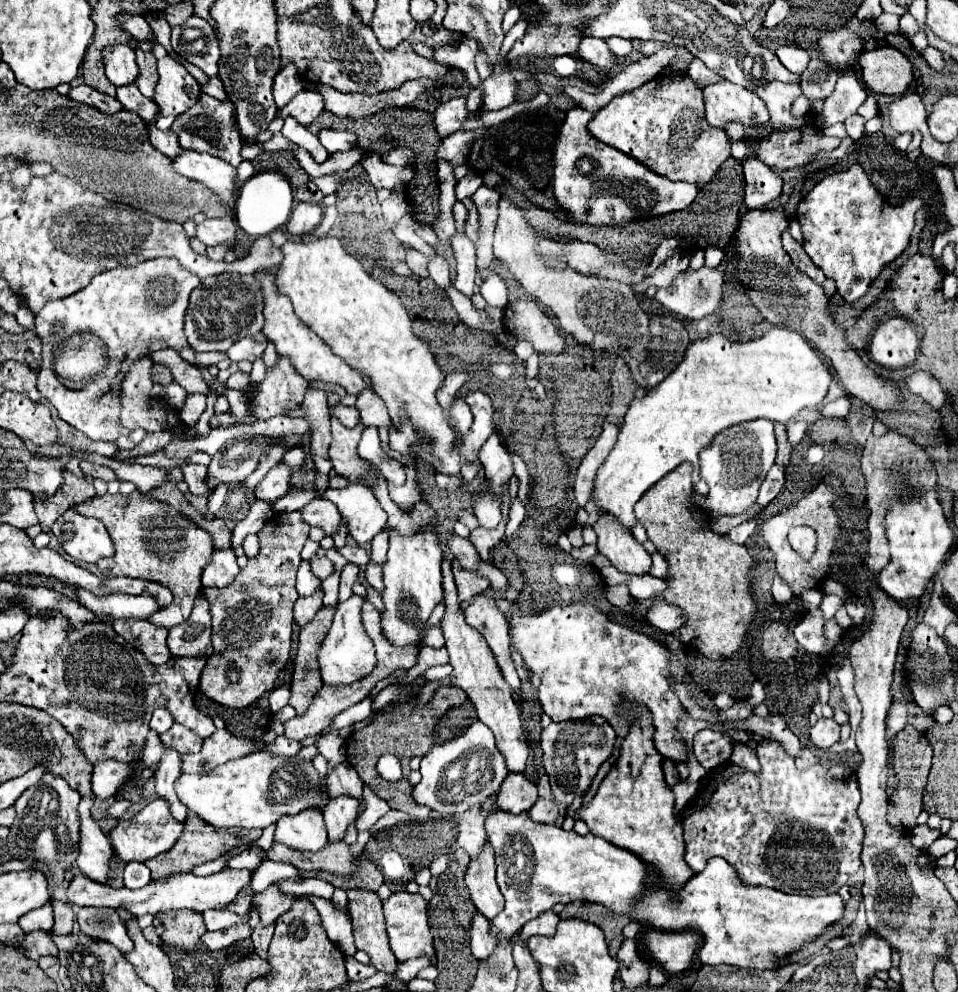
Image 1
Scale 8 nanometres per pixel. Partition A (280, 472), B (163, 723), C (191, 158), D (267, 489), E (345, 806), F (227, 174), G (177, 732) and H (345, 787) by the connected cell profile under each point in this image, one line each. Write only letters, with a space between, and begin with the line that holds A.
A D
B
C F
E
G
H

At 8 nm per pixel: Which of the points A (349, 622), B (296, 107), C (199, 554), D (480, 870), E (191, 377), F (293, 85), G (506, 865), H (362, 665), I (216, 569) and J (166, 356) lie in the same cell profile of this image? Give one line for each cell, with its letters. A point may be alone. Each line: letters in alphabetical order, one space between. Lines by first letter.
A H
B
C
D
E J
F
G
I

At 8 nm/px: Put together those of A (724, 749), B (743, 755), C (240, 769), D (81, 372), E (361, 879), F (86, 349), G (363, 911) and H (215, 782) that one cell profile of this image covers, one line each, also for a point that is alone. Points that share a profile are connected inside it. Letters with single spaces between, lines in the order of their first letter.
A
B
C H
D F
E
G

